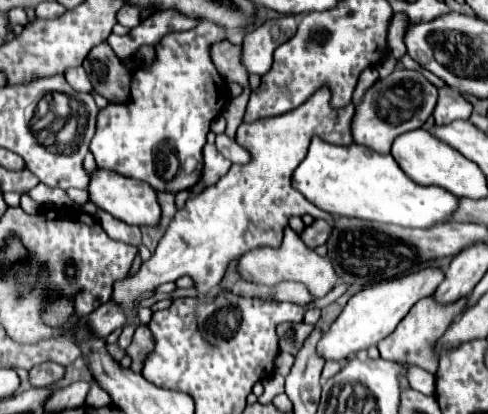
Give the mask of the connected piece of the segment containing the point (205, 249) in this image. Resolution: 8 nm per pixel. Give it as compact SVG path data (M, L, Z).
M317 91L317 95L313 95L309 103L297 107L297 111L255 123L241 123L235 139L241 145L251 145L251 163L233 165L215 185L189 197L183 209L173 217L153 257L133 275L113 283L111 301L125 313L125 327L141 325L135 303L143 293L155 291L159 285L177 281L183 275L195 281L197 291L211 293L223 279L231 261L239 261L245 253L259 247L281 247L283 231L291 217L311 215L313 219L333 221L329 213L315 207L291 185L291 177L295 167L303 161L311 137L317 135L327 143L351 145L353 115L353 105L345 107L345 111L329 111L329 91Z

